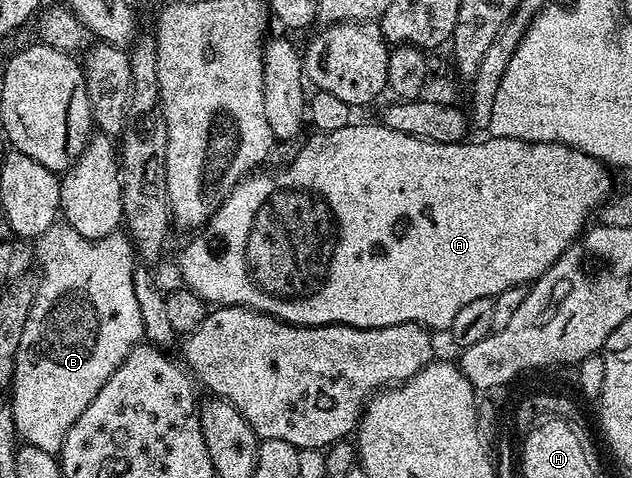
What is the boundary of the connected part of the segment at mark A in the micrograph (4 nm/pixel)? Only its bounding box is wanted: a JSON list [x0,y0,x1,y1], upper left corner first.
[180,123,613,331]

